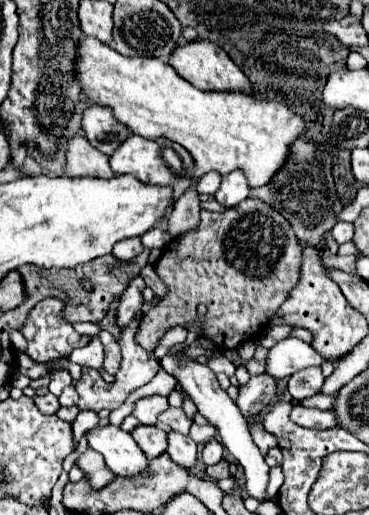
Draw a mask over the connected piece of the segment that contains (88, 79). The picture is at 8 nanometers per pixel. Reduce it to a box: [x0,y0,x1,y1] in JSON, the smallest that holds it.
[77,36,307,186]

